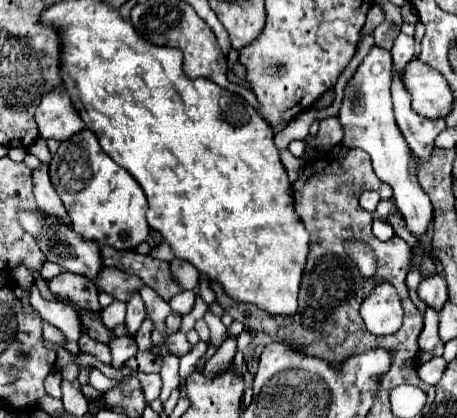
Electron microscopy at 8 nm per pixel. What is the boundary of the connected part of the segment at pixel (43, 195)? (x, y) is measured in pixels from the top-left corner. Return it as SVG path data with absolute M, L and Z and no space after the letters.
M40 164L40 168L36 168L32 172L34 178L34 196L38 202L38 210L46 212L46 214L54 214L58 218L62 218L62 222L68 222L68 214L66 208L62 206L62 200L58 198L50 176L48 176L48 164Z

